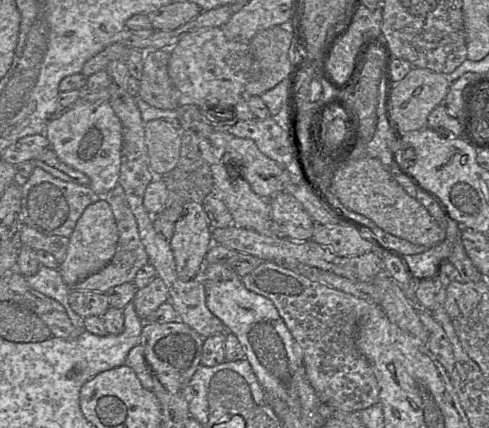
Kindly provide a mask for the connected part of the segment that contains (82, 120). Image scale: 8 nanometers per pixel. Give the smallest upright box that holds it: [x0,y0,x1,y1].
[44,97,122,196]

